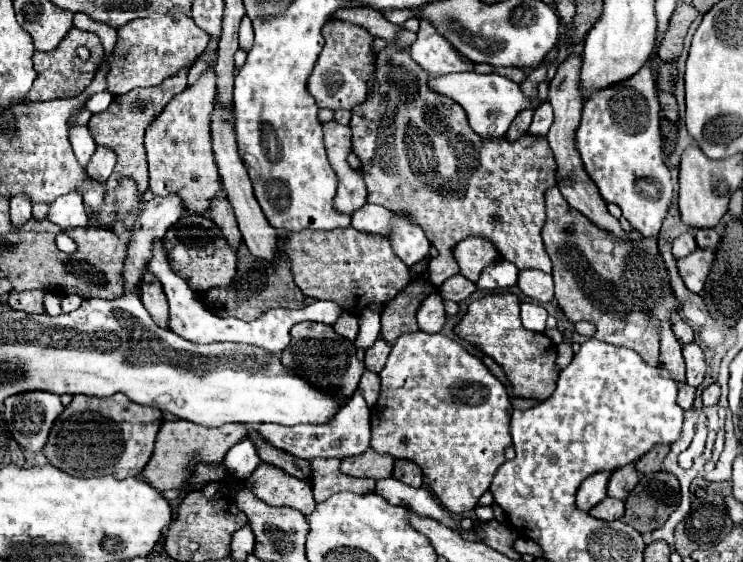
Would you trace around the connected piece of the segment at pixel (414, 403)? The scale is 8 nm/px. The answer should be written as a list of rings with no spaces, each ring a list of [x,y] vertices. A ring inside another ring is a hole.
[[[422,330],[414,332],[414,334],[402,334],[396,344],[392,346],[392,352],[388,356],[386,366],[380,372],[380,380],[382,380],[382,392],[380,398],[376,402],[376,406],[372,408],[372,448],[380,454],[390,454],[392,458],[402,458],[402,460],[412,460],[414,464],[420,466],[422,474],[428,478],[428,486],[432,490],[432,494],[438,498],[438,502],[452,514],[466,514],[468,510],[474,510],[478,506],[480,496],[488,490],[498,466],[502,466],[506,462],[504,450],[508,446],[512,446],[512,438],[510,438],[510,418],[512,418],[512,404],[508,398],[508,392],[504,388],[504,384],[482,364],[482,360],[474,354],[470,354],[460,342],[446,338],[444,334],[426,334]]]

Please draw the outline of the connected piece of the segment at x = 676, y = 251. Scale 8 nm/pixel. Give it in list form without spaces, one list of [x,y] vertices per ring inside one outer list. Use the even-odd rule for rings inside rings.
[[[686,232],[686,234],[680,234],[680,236],[674,240],[674,244],[672,244],[672,254],[674,254],[674,258],[680,260],[680,258],[692,254],[696,248],[698,248],[698,246],[696,246],[694,234],[692,234],[692,232]]]

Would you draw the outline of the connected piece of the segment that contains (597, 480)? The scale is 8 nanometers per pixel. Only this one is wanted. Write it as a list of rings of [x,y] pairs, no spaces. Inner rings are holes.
[[[594,474],[582,482],[576,494],[576,508],[582,512],[588,512],[596,504],[600,504],[606,498],[606,482],[610,474]]]

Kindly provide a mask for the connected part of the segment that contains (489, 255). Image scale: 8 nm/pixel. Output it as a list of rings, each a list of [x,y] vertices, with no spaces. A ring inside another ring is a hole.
[[[474,236],[462,240],[454,248],[454,256],[460,264],[460,274],[466,276],[470,282],[478,282],[482,270],[502,258],[490,240]]]

